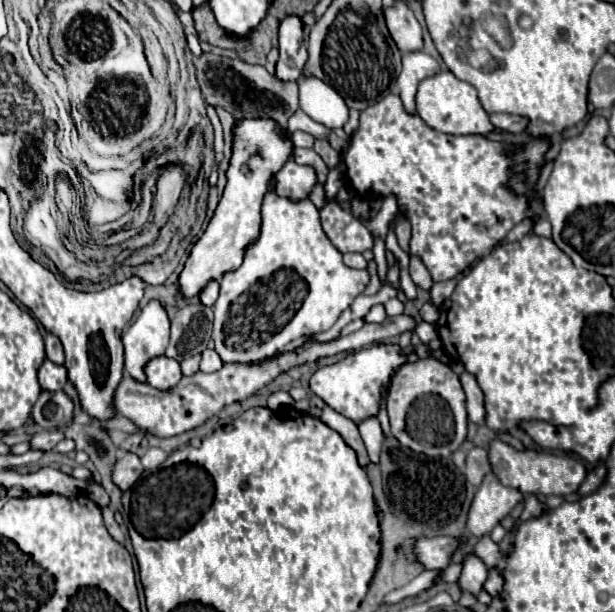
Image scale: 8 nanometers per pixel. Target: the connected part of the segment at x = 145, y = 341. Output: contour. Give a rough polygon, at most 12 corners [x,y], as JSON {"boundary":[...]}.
{"boundary":[[151,300],[123,334],[125,370],[165,352],[169,316]]}

